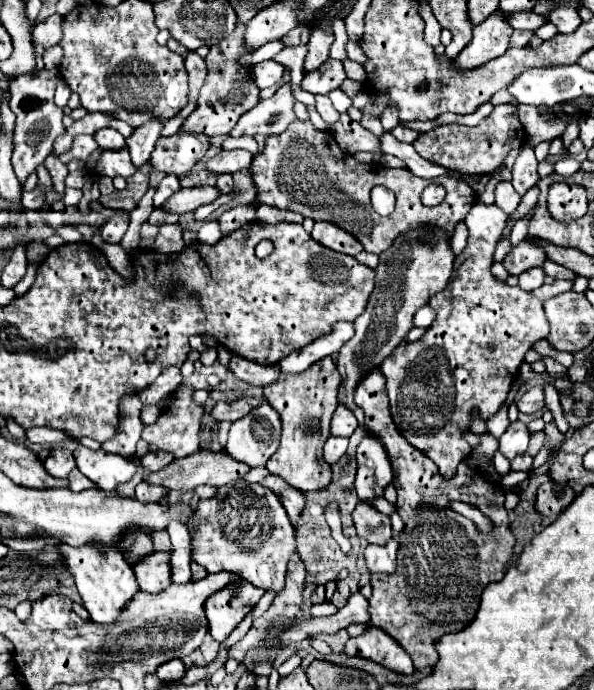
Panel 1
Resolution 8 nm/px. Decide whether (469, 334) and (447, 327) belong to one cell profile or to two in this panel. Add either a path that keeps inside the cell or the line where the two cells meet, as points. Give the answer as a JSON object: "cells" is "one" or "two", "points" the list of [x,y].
{"cells":"one","points":[[463,326]]}

